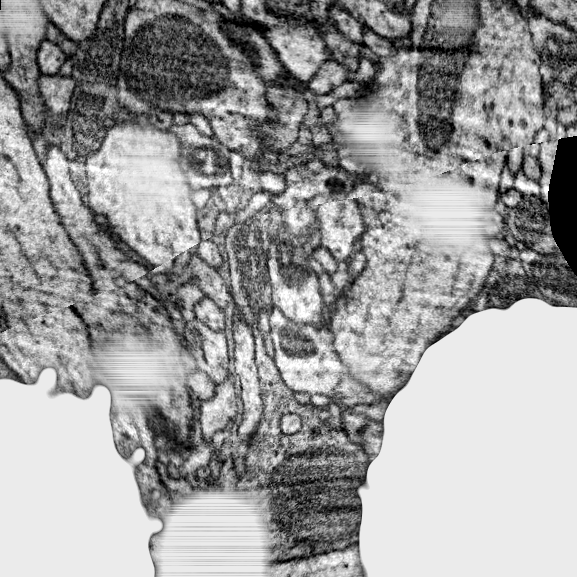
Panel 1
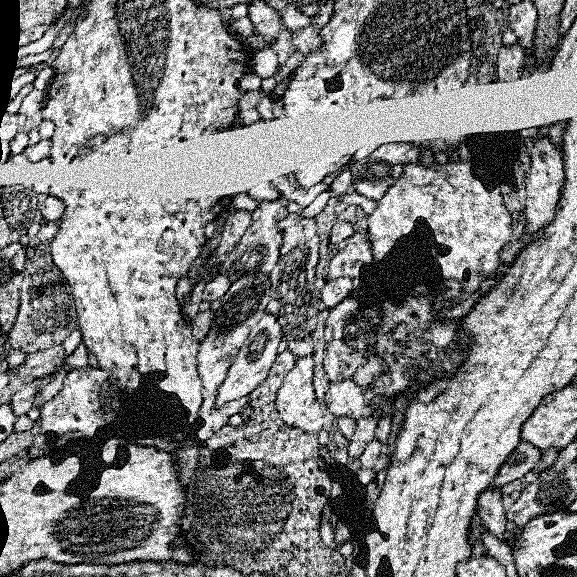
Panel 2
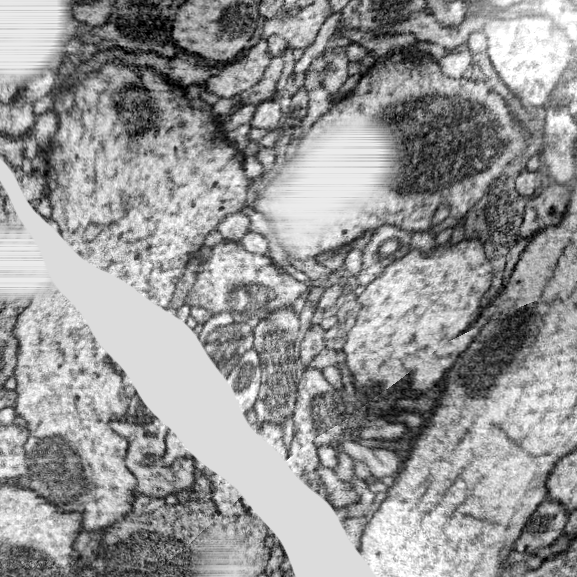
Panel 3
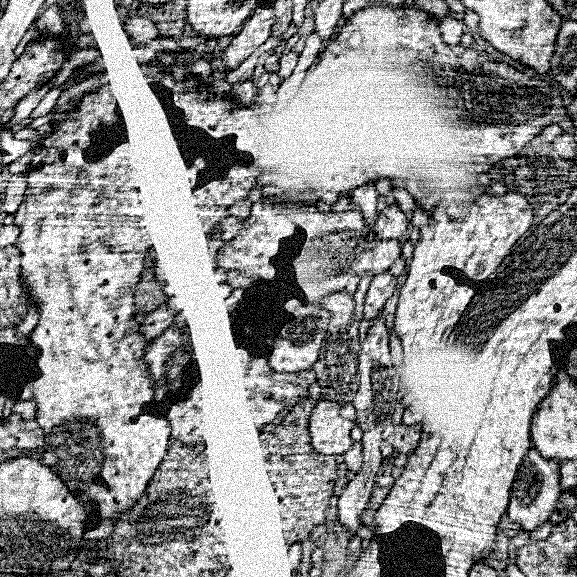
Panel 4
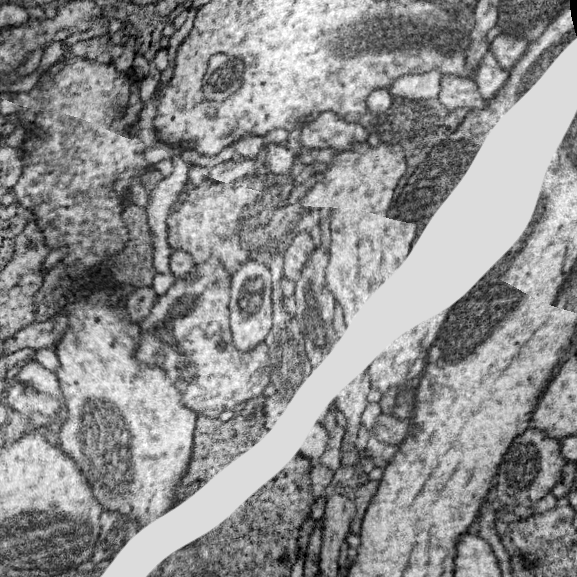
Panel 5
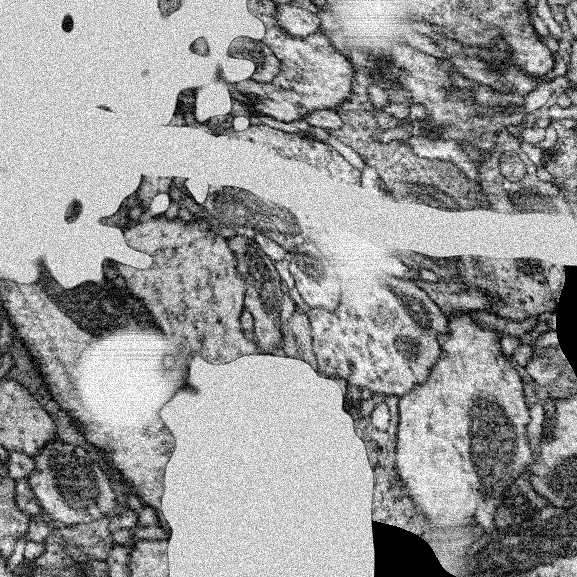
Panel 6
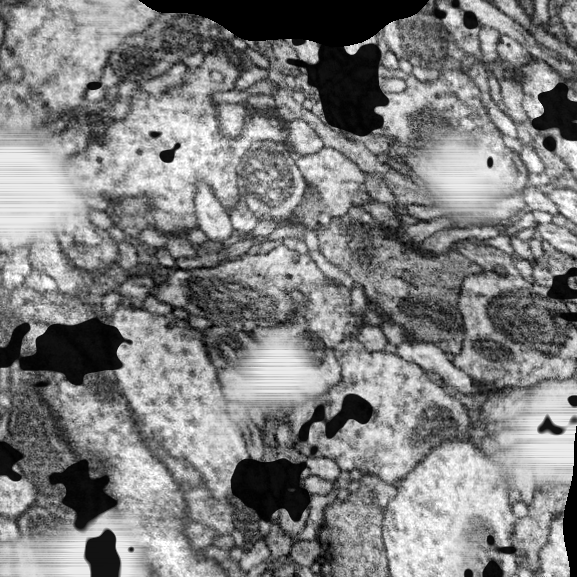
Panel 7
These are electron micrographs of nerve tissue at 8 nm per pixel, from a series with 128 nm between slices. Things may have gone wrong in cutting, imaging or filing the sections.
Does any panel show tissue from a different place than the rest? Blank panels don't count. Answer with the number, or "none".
none

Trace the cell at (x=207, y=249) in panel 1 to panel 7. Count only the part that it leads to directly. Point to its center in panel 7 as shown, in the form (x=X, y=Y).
(x=215, y=220)

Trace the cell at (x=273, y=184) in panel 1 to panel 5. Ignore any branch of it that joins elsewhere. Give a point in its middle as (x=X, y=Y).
(x=313, y=51)

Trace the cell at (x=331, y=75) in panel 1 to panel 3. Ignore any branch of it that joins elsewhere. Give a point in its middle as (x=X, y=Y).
(x=268, y=116)

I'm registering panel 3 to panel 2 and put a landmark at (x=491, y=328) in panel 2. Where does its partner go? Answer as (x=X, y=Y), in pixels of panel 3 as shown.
(x=506, y=377)

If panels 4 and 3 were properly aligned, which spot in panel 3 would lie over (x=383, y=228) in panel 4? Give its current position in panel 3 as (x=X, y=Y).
(x=328, y=288)

